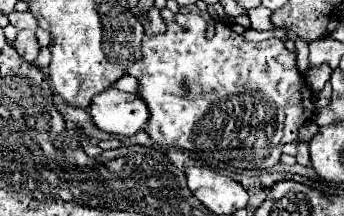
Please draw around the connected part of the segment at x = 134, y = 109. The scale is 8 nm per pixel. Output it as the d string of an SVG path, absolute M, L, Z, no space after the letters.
M112 87L92 99L90 115L98 129L118 137L130 137L144 129L150 117L146 103L136 93L124 93Z

